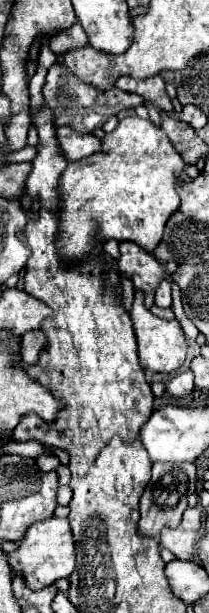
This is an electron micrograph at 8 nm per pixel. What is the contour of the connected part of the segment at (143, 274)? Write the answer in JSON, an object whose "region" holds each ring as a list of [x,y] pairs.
{"region":[[[131,241],[119,243],[119,273],[133,281],[133,287],[137,291],[145,293],[145,305],[153,305],[153,293],[159,281],[165,277],[161,263],[147,251],[143,251],[139,245]]]}

